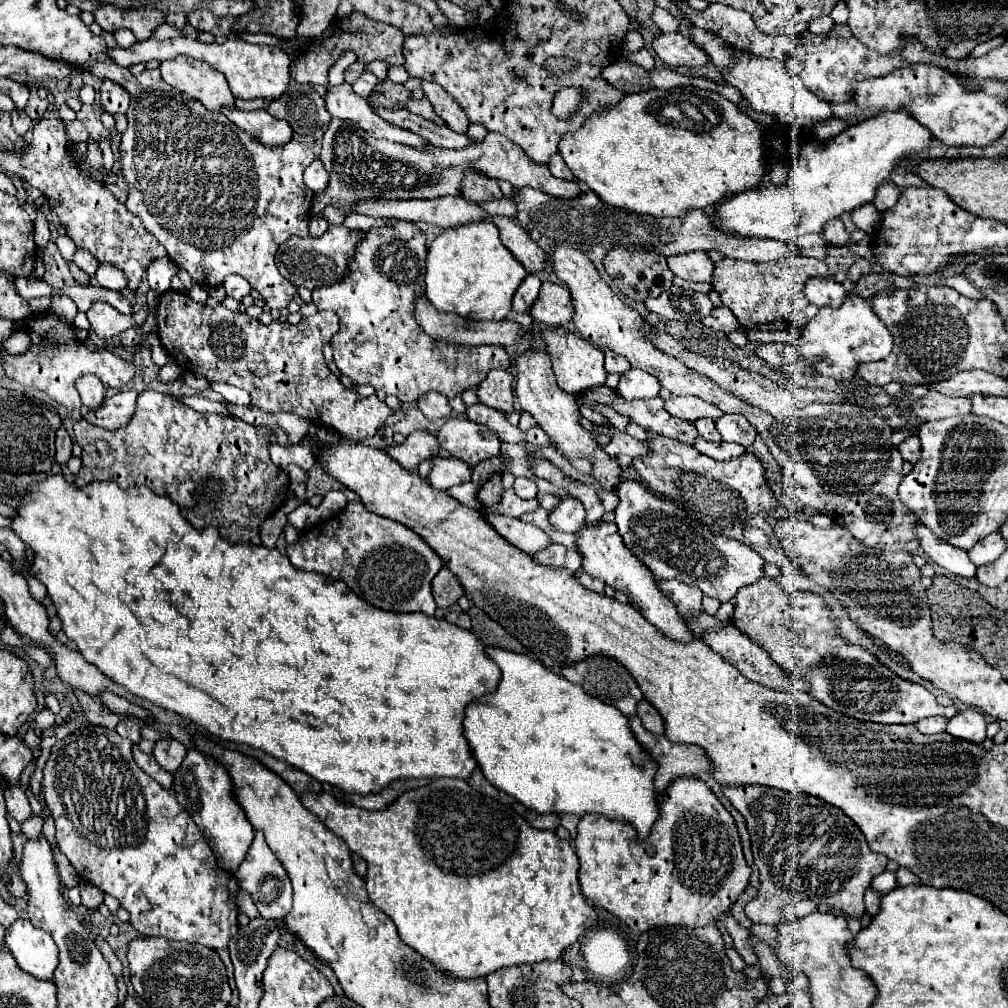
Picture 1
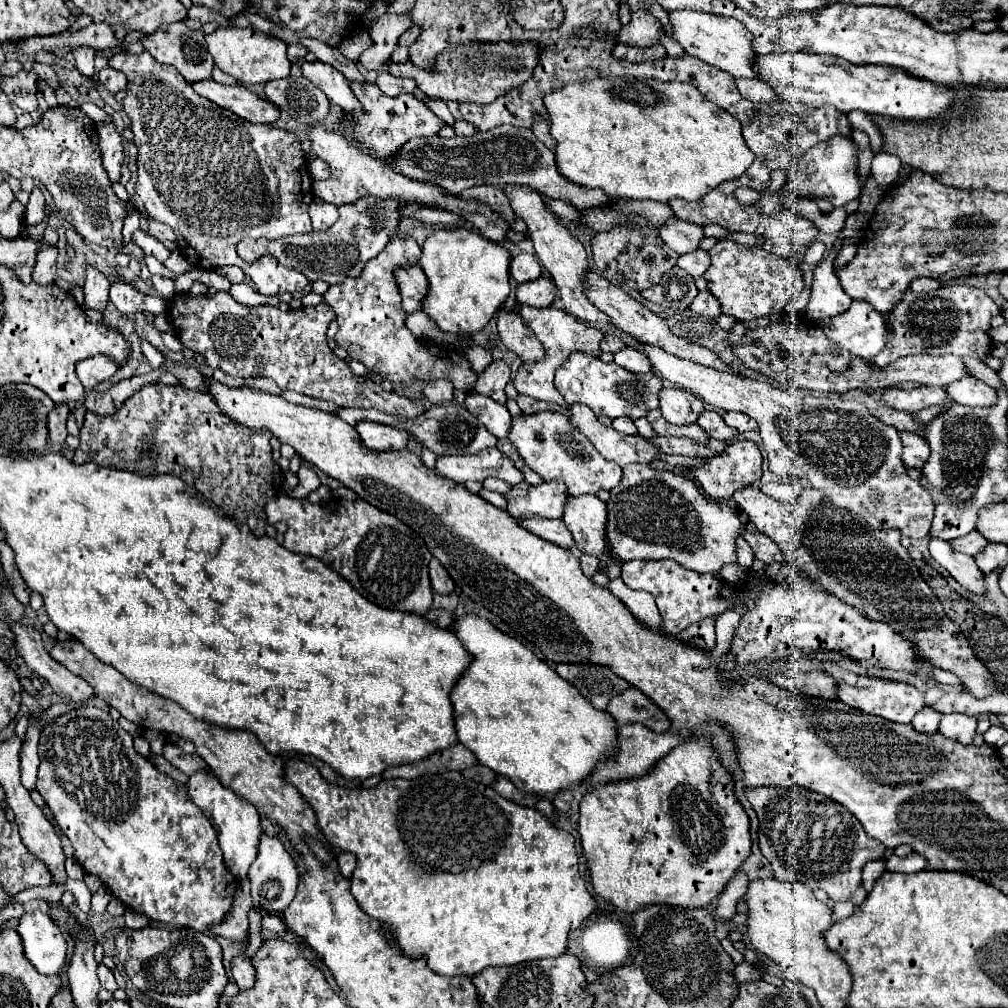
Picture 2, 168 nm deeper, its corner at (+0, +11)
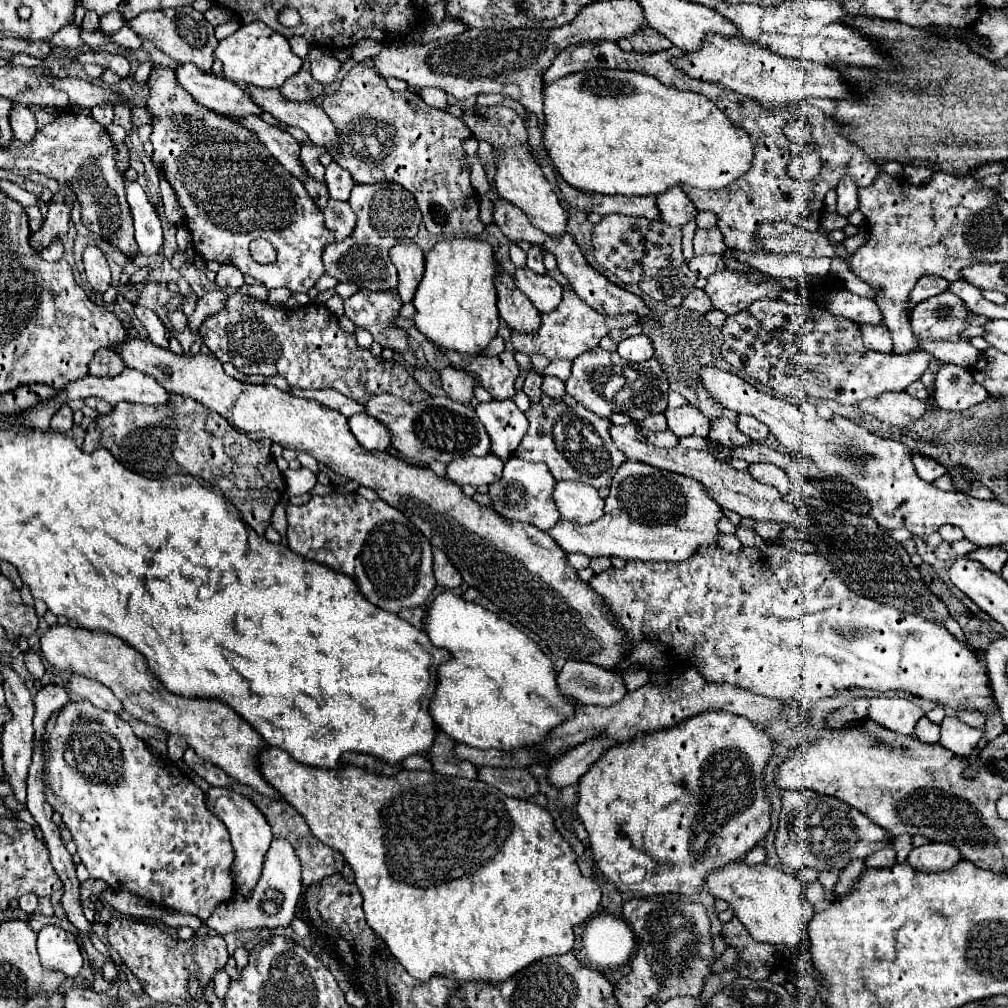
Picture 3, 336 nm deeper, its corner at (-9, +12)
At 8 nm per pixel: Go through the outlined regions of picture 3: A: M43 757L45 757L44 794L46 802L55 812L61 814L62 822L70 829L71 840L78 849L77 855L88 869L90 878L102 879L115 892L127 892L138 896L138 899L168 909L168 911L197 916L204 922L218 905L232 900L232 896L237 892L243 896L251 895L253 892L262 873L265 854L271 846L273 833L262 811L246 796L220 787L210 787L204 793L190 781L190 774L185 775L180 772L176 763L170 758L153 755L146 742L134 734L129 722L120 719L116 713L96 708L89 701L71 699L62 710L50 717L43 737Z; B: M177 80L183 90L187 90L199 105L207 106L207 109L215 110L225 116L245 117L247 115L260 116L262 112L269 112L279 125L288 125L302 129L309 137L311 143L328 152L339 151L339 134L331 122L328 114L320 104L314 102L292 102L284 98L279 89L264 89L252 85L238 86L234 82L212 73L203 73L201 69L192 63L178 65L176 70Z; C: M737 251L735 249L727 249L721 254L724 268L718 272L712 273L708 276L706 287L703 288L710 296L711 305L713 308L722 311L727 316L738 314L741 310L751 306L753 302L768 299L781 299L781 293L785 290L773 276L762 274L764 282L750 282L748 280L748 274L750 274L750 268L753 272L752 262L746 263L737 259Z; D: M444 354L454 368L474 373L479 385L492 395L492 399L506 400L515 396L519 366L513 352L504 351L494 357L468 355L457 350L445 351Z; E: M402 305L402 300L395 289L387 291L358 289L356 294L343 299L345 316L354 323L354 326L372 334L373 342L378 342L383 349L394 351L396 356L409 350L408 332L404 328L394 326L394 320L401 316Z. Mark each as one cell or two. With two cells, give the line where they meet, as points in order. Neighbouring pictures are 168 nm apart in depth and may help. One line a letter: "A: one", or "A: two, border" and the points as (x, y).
A: two, border (205, 793), (205, 805), (225, 826), (230, 838), (234, 853), (230, 875), (237, 891)
B: two, border (244, 86), (249, 96), (263, 111)
C: one
D: one
E: one

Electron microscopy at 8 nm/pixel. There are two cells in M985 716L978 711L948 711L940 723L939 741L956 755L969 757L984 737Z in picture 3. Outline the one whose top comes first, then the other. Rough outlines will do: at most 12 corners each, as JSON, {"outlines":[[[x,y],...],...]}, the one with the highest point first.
{"outlines":[[[956,710],[966,724],[984,729],[985,716],[978,711]],[[952,711],[940,723],[940,744],[969,757],[984,729]]]}

